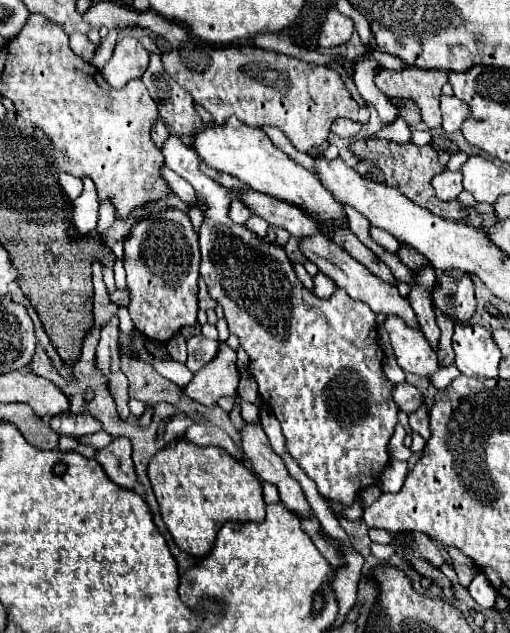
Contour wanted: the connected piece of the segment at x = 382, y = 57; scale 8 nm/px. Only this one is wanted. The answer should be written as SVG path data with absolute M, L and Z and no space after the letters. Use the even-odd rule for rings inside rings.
M373 50L373 58L383 66L383 68L403 68L405 64L399 62L399 58L393 58L385 52L379 52L379 50Z

